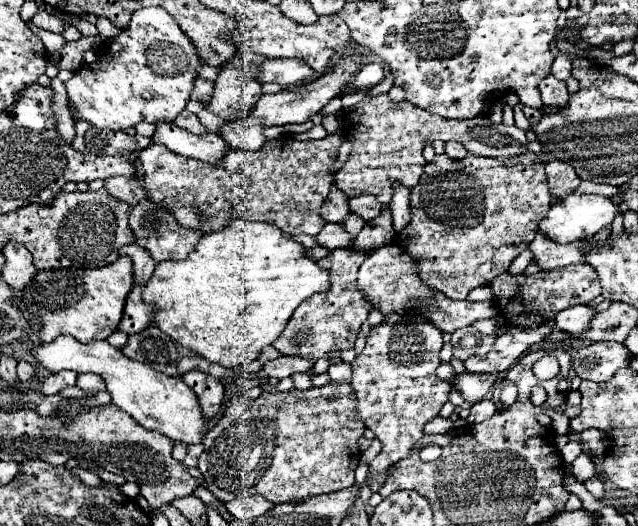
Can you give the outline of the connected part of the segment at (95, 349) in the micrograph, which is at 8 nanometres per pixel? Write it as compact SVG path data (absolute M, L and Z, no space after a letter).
M59 336L51 344L35 346L33 356L49 372L75 370L79 374L95 372L103 376L107 390L113 396L113 404L125 410L133 420L137 420L147 430L157 430L171 440L181 440L187 444L203 442L203 436L209 432L211 422L203 418L195 392L181 378L167 376L163 372L149 368L147 364L123 356L121 350L113 348L107 340L93 340L81 344L71 336Z

